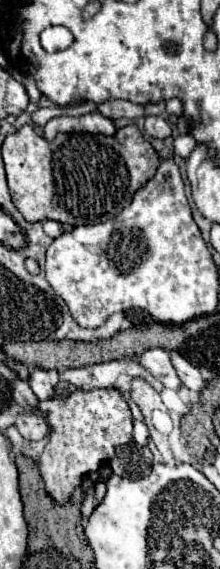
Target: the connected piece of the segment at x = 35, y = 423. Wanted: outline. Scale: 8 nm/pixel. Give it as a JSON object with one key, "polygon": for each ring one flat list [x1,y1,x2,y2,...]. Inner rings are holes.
{"polygon":[[76,389,62,399,42,401,40,413,24,413,16,419,16,427,26,439,44,437,48,425,52,425,52,433,48,449,44,449,40,459,40,473,48,495,58,503,66,503,82,477,106,463,116,453,118,445,132,441,132,413,116,389],[42,413,48,415,42,417]]}

